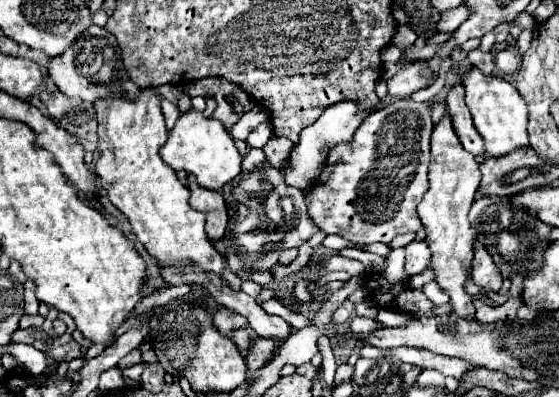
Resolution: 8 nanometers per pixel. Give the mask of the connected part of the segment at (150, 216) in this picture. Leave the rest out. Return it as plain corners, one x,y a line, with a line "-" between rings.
142,90
136,102
130,100
98,100
100,158
94,172
100,184
106,184
110,202
130,220
134,234
144,244
160,268
192,268
222,276
226,256
220,254
204,232
204,214
190,208
190,190
178,180
176,172
162,160
160,150
166,144
168,130
160,110
158,94

